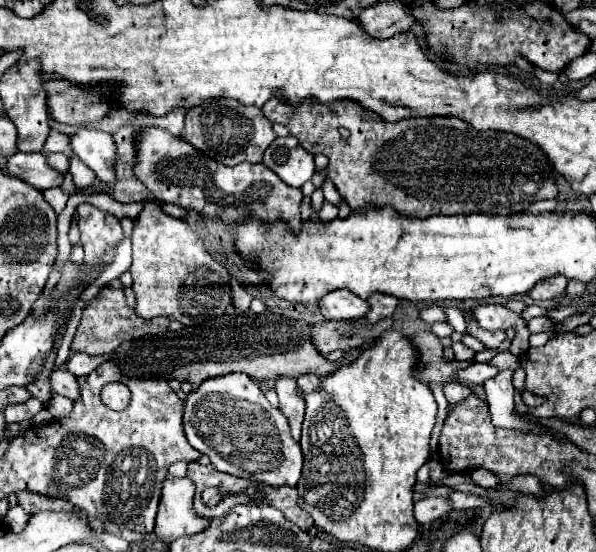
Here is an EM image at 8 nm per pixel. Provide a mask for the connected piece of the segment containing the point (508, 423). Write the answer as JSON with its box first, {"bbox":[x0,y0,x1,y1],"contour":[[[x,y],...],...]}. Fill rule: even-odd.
{"bbox":[484,370,550,434],"contour":[[[502,370],[496,378],[490,378],[484,384],[492,424],[496,424],[500,428],[514,428],[514,430],[520,430],[520,432],[530,430],[530,432],[536,432],[536,434],[550,434],[548,430],[544,432],[538,424],[532,424],[532,422],[528,422],[528,420],[514,414],[512,374],[514,374],[514,370]]]}

